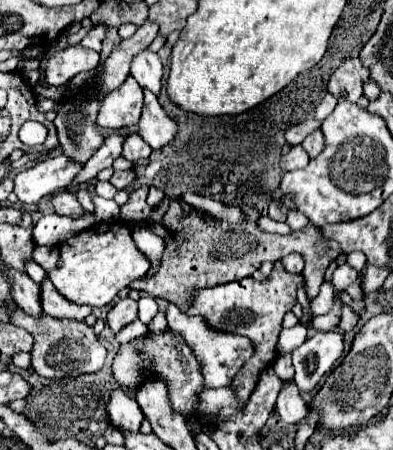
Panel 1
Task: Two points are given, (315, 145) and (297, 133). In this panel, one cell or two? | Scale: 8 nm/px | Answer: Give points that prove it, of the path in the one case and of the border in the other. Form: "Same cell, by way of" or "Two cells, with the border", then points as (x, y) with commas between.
Two cells, with the border (301, 144), (306, 139), (306, 136), (309, 136), (314, 130), (320, 129)

